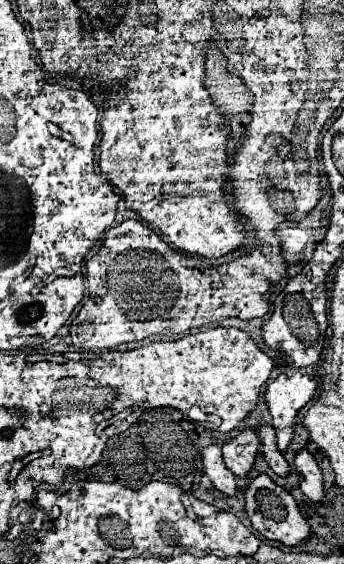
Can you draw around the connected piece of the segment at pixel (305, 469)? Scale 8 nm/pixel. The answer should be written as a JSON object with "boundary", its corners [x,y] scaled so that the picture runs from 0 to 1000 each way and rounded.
{"boundary":[[[866,800],[855,814],[855,832],[872,846],[872,871],[919,895],[942,892],[942,863],[936,863],[936,835],[919,821],[919,814],[890,800]]]}

